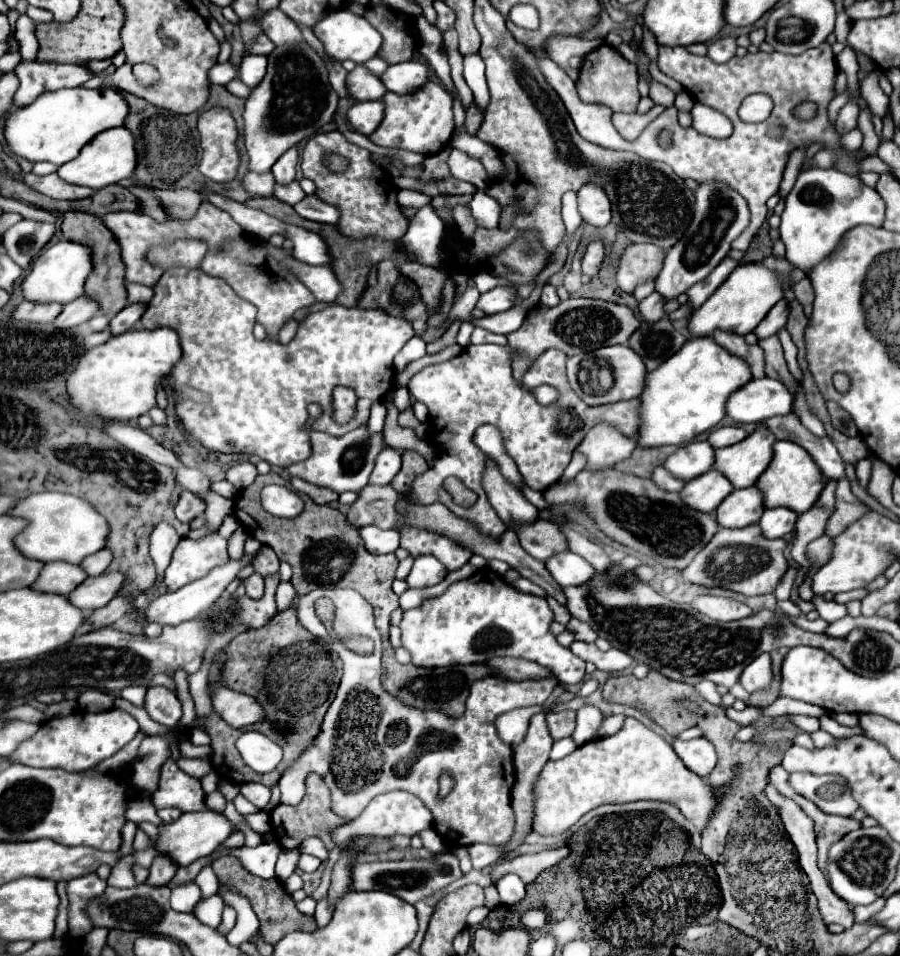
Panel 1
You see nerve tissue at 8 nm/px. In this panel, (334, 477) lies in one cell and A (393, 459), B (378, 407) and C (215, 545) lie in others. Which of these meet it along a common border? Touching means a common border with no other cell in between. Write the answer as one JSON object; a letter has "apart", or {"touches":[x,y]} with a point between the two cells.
{"A":{"touches":[374,465]},"B":{"touches":[371,430]},"C":"apart"}

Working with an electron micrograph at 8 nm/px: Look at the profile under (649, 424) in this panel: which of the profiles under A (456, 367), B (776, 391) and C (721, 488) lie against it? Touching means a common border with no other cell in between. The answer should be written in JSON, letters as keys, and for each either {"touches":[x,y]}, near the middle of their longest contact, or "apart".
{"A":{"touches":[639,417]},"B":{"touches":[733,393]},"C":"apart"}

